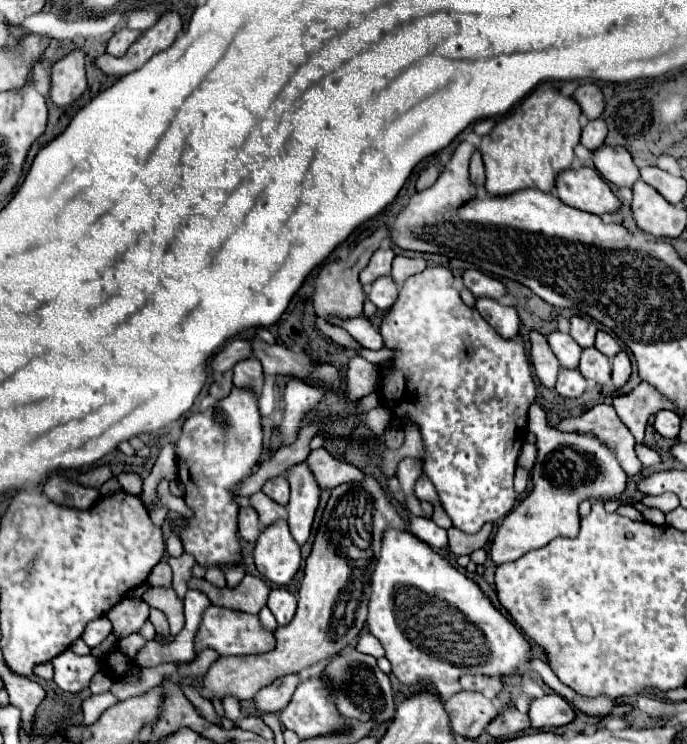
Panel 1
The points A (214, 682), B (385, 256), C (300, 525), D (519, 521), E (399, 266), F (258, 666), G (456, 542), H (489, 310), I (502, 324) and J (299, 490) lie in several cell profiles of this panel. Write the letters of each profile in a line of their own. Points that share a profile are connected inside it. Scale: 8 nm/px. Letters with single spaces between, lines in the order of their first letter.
A F
B
C J
D
E
G
H I

